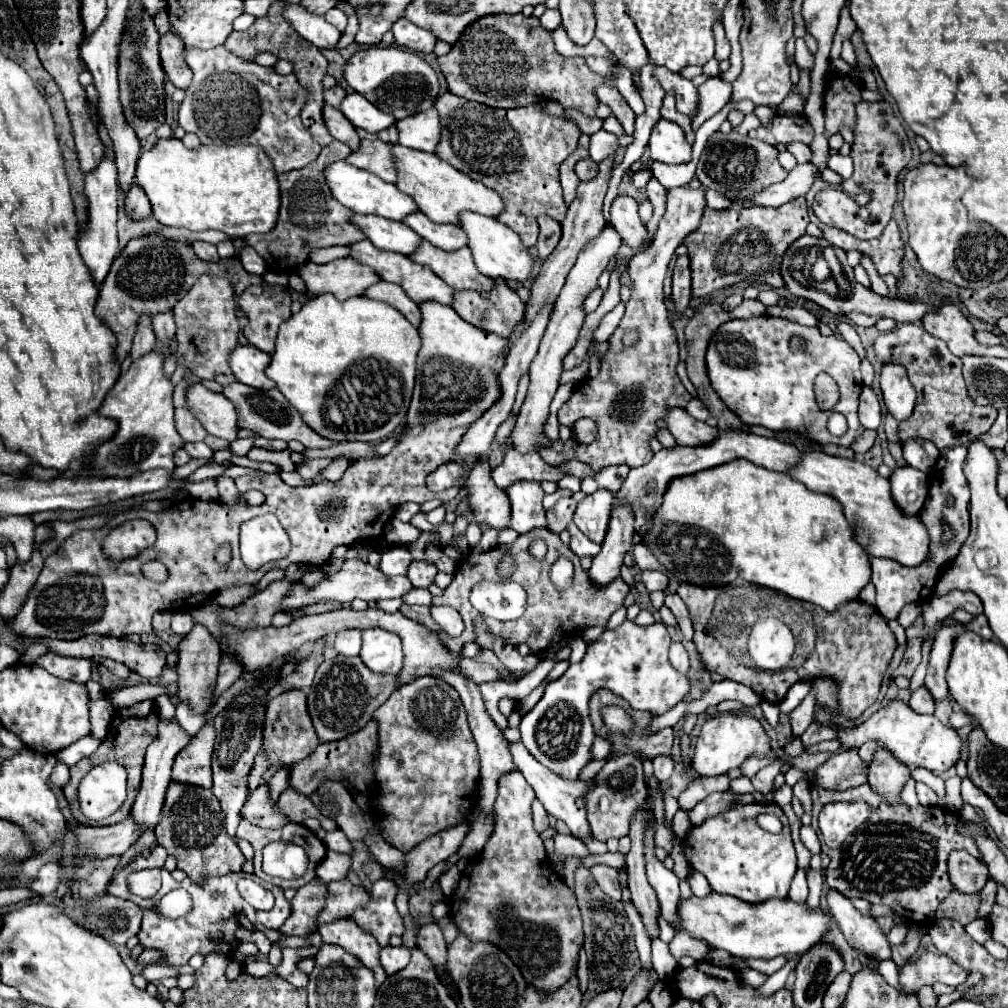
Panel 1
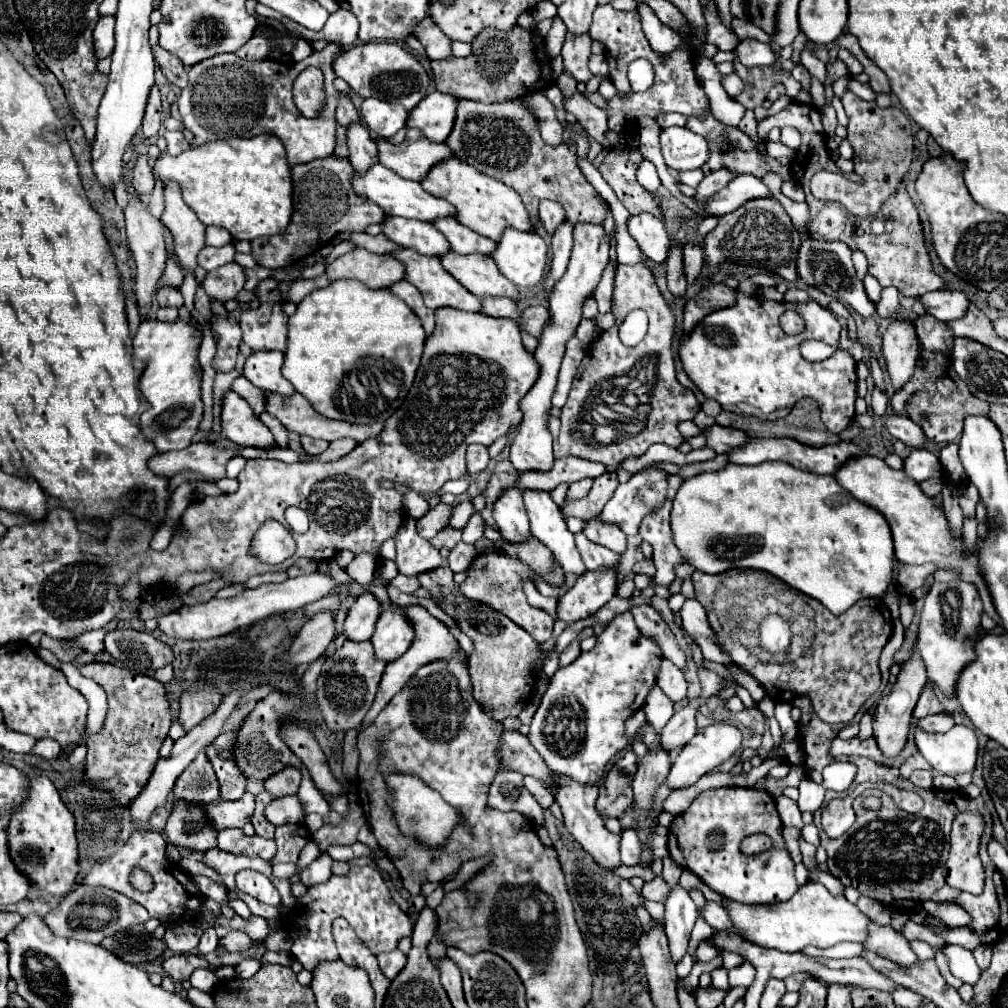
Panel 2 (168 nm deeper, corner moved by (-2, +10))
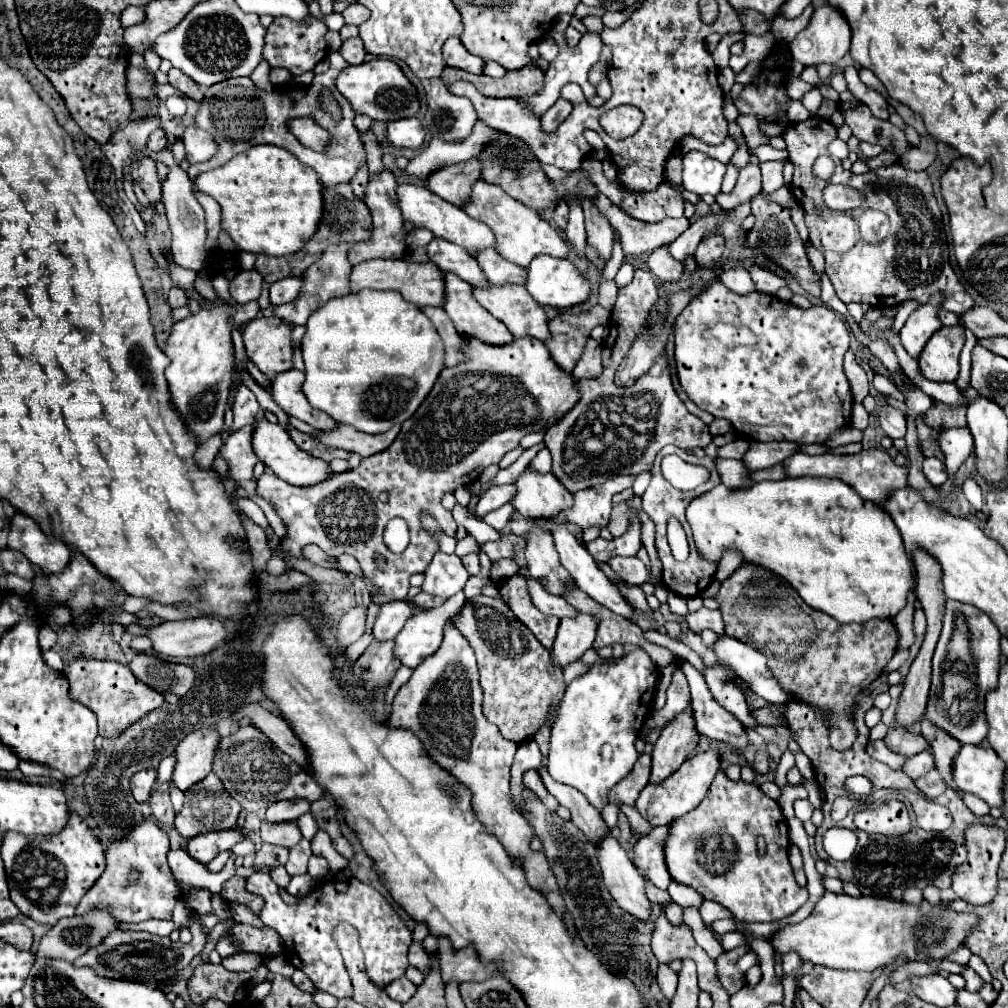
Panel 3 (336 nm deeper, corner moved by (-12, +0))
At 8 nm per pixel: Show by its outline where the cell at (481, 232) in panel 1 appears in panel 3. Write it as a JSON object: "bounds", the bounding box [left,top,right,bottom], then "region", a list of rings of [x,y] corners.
{"bounds":[526,254,588,308],"region":[[[538,254],[526,268],[528,294],[542,306],[570,308],[588,300],[588,280],[570,260]]]}

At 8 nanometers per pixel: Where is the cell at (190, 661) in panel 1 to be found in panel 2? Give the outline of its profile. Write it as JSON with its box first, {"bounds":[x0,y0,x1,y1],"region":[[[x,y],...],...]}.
{"bounds":[178,690,222,732],"region":[[[200,690],[192,694],[184,694],[180,700],[180,714],[178,722],[186,732],[190,732],[194,726],[198,726],[204,718],[216,712],[222,696],[212,690]]]}

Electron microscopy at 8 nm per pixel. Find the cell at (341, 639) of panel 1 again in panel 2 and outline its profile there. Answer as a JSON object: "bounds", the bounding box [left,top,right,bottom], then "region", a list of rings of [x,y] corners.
{"bounds":[344,592,380,642],"region":[[[370,592],[360,594],[352,604],[348,618],[344,622],[344,632],[348,634],[348,640],[354,640],[354,642],[370,640],[378,618],[380,618],[378,600]]]}

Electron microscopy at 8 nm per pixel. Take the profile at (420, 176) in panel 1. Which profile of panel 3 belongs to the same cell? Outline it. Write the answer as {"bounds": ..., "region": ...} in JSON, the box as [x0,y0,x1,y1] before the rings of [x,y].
{"bounds":[462,178,568,268],"region":[[[482,178],[476,180],[472,184],[470,202],[464,204],[462,208],[472,218],[490,226],[496,236],[496,252],[502,254],[506,260],[520,264],[522,268],[526,268],[536,254],[550,254],[554,258],[568,256],[568,246],[562,240],[562,236],[546,220],[542,220],[534,210],[530,210],[522,202],[516,202],[514,198],[508,198],[508,194],[504,194],[504,190],[500,190],[500,186],[492,186],[488,182],[484,182]]]}

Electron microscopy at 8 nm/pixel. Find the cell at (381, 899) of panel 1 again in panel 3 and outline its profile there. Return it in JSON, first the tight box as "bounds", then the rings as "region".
{"bounds":[246,872,412,998],"region":[[[254,872],[246,878],[246,890],[264,898],[260,918],[266,926],[274,928],[284,940],[284,956],[302,970],[316,988],[330,992],[336,998],[353,997],[353,986],[341,960],[339,949],[332,938],[338,922],[346,920],[360,932],[360,946],[366,956],[366,970],[374,984],[384,988],[388,982],[402,978],[408,968],[408,948],[412,944],[412,932],[406,928],[392,904],[370,884],[350,878],[348,882],[330,880],[320,882],[310,894],[300,898],[296,906],[284,904],[278,894],[278,886],[270,874]]]}

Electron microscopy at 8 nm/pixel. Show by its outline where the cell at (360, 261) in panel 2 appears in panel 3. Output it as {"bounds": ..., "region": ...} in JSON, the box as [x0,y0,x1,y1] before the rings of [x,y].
{"bounds":[350,260,444,306],"region":[[[372,260],[362,262],[352,268],[350,274],[350,290],[358,292],[362,288],[376,288],[376,290],[398,290],[406,302],[422,306],[442,306],[444,302],[444,280],[442,272],[436,268],[436,264],[414,264],[406,260]]]}

